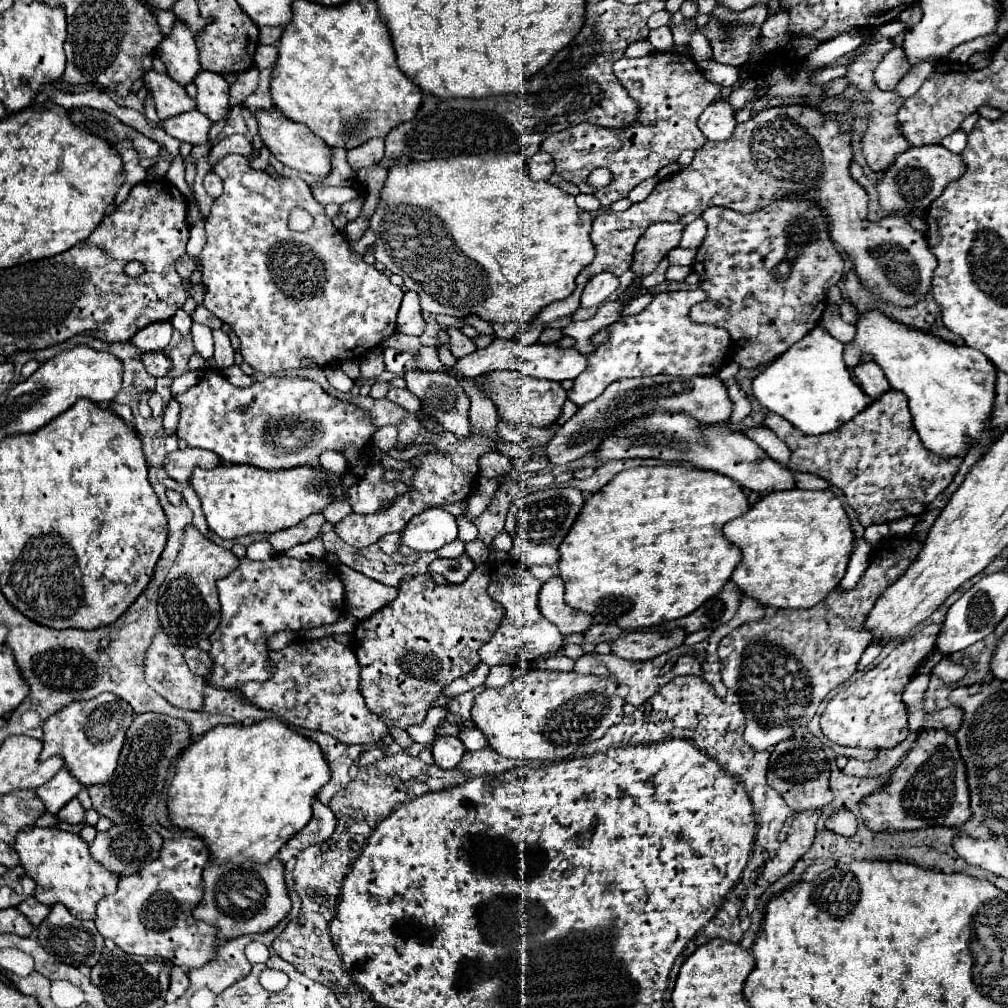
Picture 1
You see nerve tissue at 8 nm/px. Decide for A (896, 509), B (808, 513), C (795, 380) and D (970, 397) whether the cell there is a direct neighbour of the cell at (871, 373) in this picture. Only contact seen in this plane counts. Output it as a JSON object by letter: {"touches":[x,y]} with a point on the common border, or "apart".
{"A":{"touches":[882,394]},"B":"apart","C":{"touches":[861,388]},"D":{"touches":[882,371]}}

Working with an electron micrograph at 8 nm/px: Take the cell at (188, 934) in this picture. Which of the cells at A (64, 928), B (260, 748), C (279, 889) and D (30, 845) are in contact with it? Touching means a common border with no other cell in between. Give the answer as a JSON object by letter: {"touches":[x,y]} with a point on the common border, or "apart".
{"A":{"touches":[98,930]},"B":{"touches":[205,844]},"C":{"touches":[200,901]},"D":{"touches":[105,897]}}

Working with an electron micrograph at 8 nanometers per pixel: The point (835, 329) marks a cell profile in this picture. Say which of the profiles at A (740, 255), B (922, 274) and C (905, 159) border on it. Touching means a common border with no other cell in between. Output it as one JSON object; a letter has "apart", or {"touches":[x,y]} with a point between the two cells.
{"A":{"touches":[822,315]},"B":"apart","C":"apart"}

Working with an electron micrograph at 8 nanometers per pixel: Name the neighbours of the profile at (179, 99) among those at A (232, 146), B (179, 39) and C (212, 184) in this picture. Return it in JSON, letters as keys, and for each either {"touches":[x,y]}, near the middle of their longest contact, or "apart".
{"A":"apart","B":{"touches":[175,81]},"C":"apart"}

